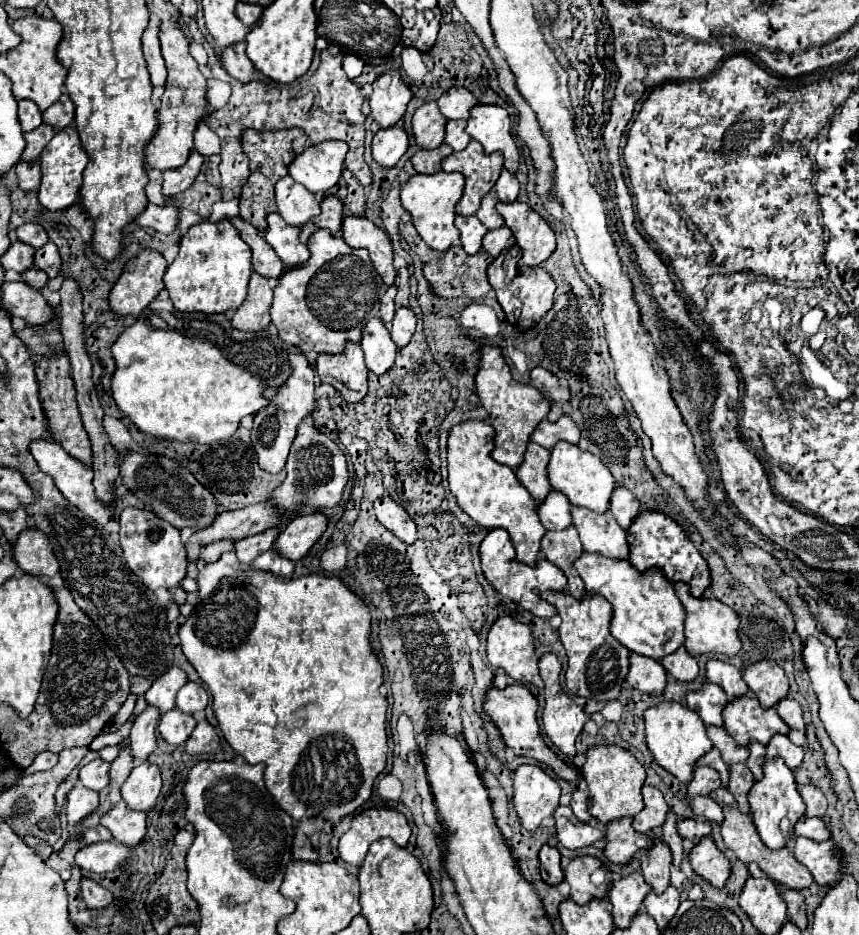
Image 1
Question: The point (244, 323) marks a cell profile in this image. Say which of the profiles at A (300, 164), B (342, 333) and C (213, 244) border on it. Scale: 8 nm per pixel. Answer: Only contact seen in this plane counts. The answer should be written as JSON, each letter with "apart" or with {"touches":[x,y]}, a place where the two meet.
{"A":"apart","B":{"touches":[270,306]},"C":{"touches":[245,295]}}

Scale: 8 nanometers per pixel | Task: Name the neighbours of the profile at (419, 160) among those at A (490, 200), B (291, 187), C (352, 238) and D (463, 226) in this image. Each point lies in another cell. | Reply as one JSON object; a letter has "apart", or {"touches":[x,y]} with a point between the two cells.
{"A":"apart","B":"apart","C":"apart","D":"apart"}

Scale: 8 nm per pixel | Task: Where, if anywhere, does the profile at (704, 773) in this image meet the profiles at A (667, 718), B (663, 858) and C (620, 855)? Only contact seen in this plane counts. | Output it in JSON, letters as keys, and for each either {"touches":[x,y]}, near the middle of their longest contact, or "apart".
{"A":{"touches":[693,776]},"B":"apart","C":"apart"}

